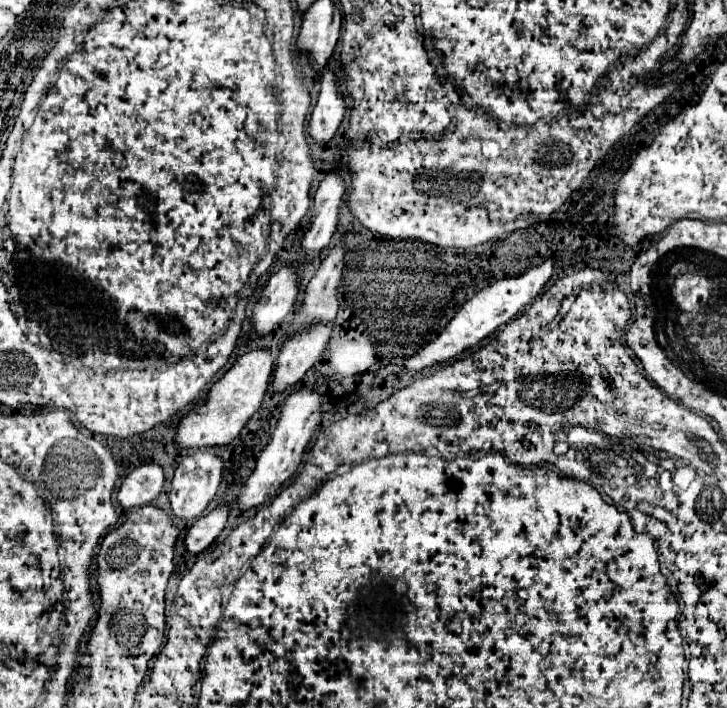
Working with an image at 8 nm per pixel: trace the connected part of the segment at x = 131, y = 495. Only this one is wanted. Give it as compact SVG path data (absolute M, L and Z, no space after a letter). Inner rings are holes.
M143 464L125 476L125 480L117 492L117 502L123 508L147 506L159 496L163 482L165 482L165 476L163 476L161 466Z

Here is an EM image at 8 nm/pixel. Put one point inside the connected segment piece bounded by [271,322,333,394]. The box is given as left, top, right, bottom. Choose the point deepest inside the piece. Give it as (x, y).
(298, 355)

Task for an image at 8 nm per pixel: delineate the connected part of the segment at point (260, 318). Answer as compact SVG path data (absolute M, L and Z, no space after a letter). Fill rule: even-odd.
M285 266L271 276L249 318L257 336L271 334L295 310L297 280L295 266Z

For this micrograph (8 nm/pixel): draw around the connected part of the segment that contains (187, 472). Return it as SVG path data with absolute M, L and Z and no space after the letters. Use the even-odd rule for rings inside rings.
M195 450L193 454L185 456L173 476L173 490L169 492L169 502L171 502L171 510L173 516L179 520L195 520L203 514L203 510L207 508L207 504L215 498L215 492L219 488L221 482L221 474L223 474L223 460L207 450Z

